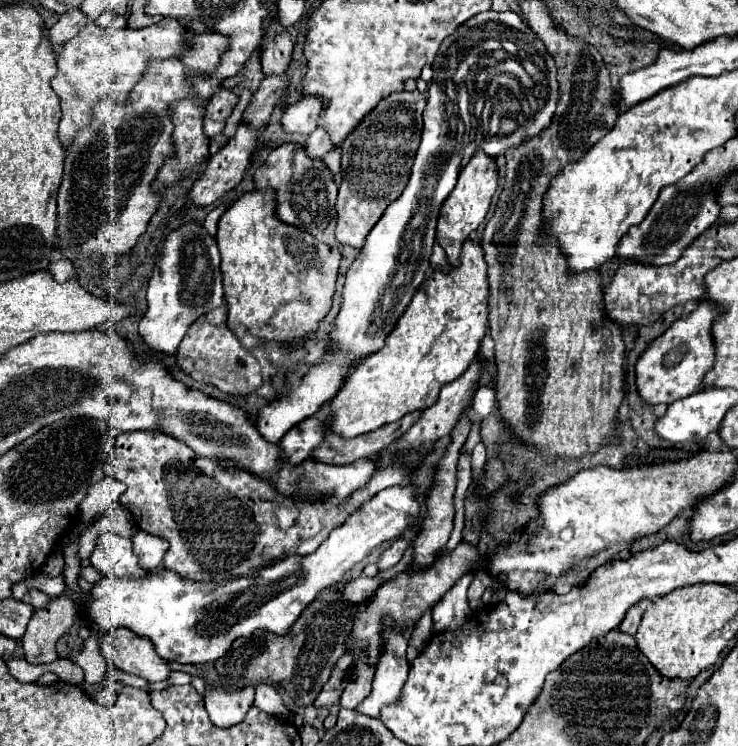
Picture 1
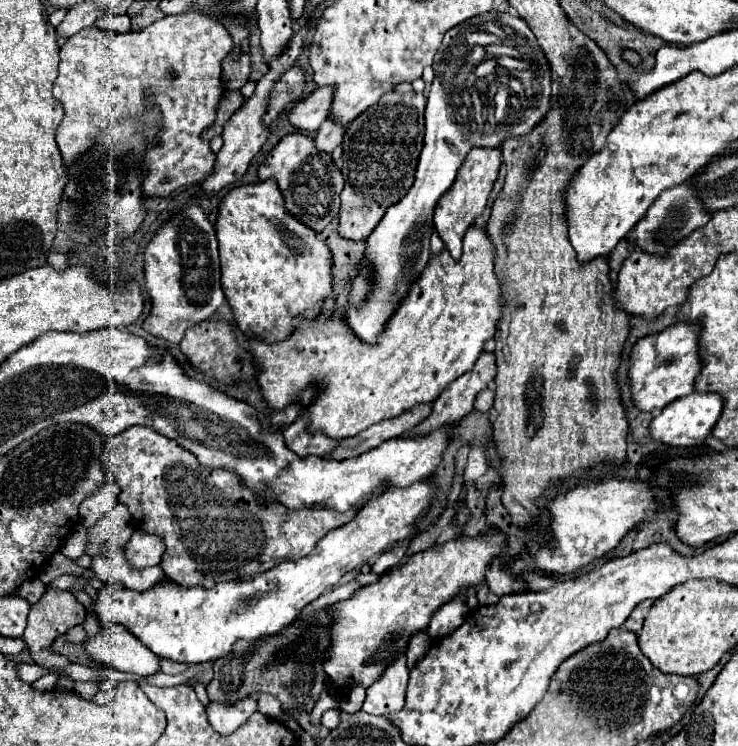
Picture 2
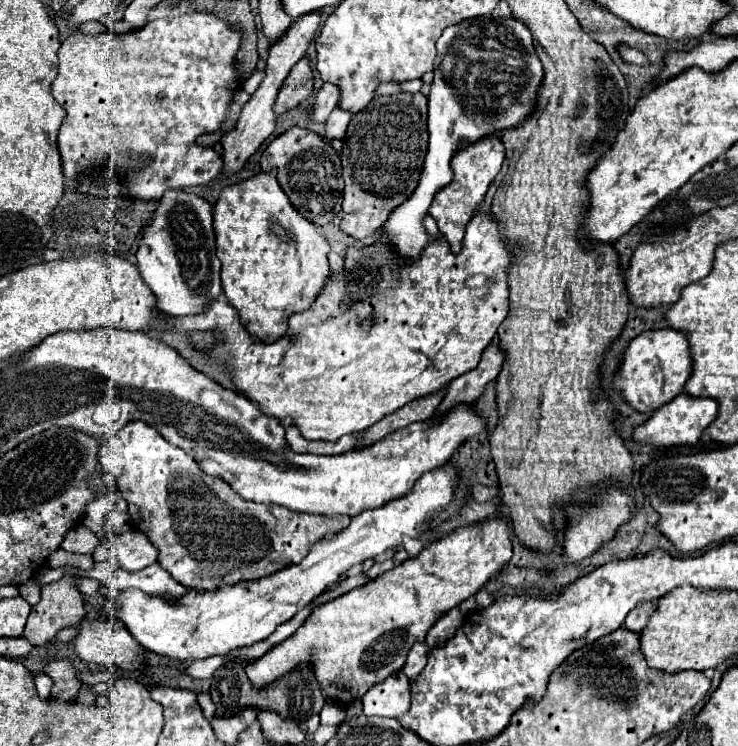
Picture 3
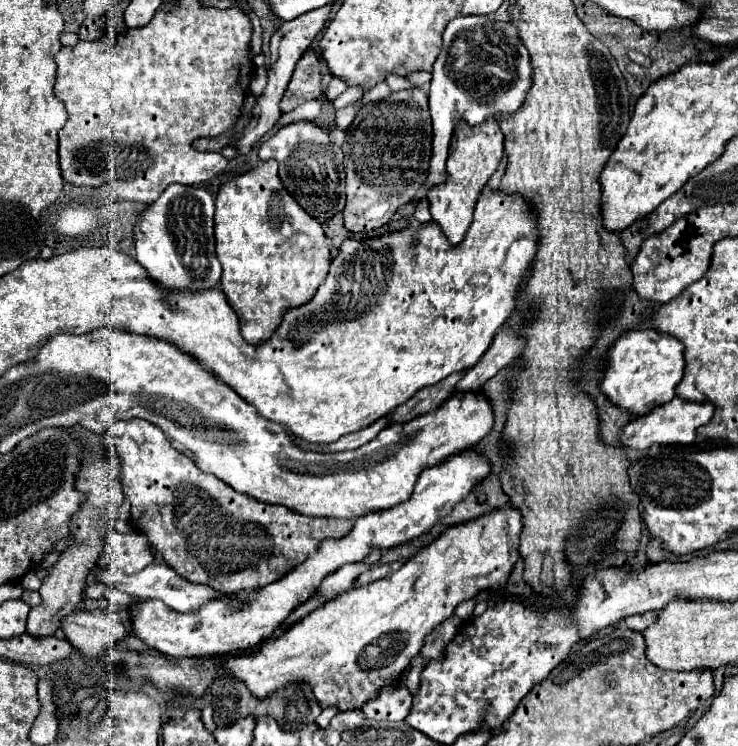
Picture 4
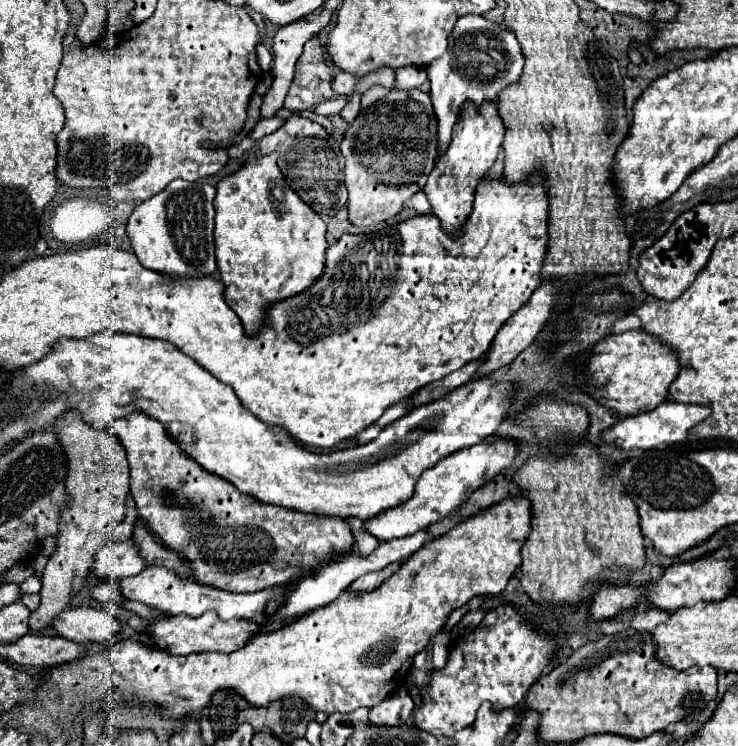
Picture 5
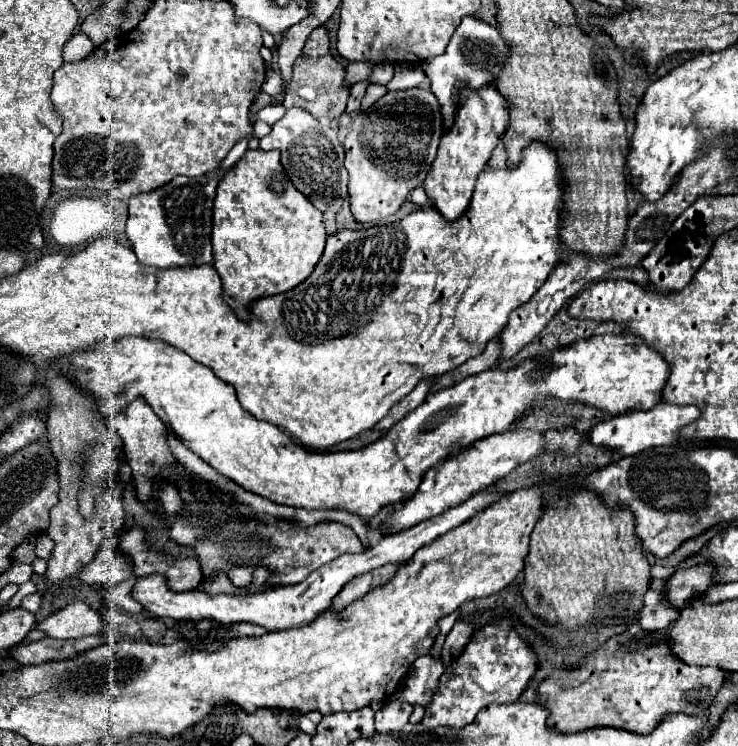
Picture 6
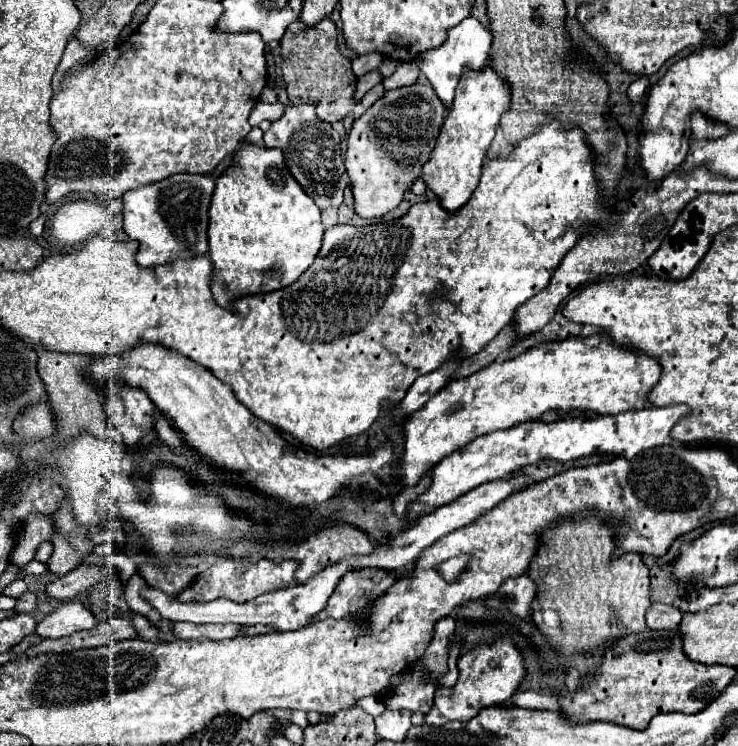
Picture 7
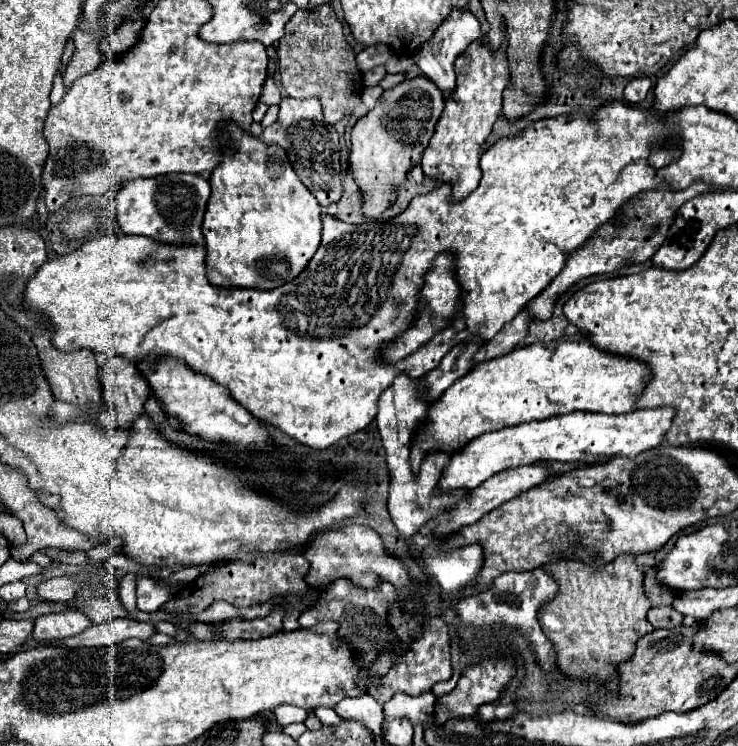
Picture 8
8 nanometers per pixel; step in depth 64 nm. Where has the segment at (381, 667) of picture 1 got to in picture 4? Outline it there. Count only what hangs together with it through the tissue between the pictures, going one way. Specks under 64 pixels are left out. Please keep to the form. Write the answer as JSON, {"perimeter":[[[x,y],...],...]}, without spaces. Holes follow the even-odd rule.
{"perimeter":[[[392,684],[392,688],[384,688],[372,704],[364,704],[364,714],[370,720],[388,720],[388,722],[402,722],[412,708],[412,694],[408,692],[406,684]]]}

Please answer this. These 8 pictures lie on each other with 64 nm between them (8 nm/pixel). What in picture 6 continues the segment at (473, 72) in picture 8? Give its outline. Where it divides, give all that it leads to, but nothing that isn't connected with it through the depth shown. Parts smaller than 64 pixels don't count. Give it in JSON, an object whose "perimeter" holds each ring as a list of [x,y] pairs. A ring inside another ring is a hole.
{"perimeter":[[[486,86],[480,92],[472,90],[462,92],[462,102],[456,112],[454,126],[448,132],[444,132],[438,146],[438,156],[422,186],[432,206],[446,220],[458,220],[466,212],[476,186],[476,178],[488,166],[492,150],[496,148],[500,136],[506,132],[506,124],[508,124],[506,100],[494,86]]]}

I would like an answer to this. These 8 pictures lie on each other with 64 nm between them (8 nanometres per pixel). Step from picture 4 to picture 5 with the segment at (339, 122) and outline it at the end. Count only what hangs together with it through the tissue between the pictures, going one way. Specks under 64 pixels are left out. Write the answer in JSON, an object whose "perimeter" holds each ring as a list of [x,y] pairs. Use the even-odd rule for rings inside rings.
{"perimeter":[[[354,94],[350,102],[344,106],[344,110],[340,112],[340,116],[344,122],[352,122],[358,116],[358,112],[360,112],[360,94]]]}

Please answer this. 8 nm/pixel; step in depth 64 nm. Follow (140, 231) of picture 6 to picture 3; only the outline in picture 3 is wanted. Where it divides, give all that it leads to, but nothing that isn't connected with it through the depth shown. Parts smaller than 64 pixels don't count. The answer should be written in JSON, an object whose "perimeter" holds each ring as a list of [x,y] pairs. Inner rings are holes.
{"perimeter":[[[184,190],[166,192],[166,196],[160,200],[160,206],[150,226],[144,230],[144,238],[140,240],[140,248],[136,256],[138,256],[140,276],[154,292],[160,312],[164,312],[166,316],[188,316],[188,314],[206,312],[208,304],[212,304],[212,300],[218,300],[222,296],[220,260],[216,256],[216,240],[212,228],[212,206],[206,200],[198,198],[196,194]]]}

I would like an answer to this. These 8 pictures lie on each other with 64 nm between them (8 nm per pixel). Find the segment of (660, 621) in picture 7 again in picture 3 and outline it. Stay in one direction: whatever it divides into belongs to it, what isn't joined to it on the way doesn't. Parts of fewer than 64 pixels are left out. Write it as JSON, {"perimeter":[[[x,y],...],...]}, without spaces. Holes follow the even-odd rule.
{"perimeter":[[[640,604],[640,608],[634,608],[634,610],[628,614],[624,626],[626,626],[628,630],[632,630],[632,632],[642,632],[642,630],[644,630],[644,624],[646,624],[648,618],[650,618],[650,614],[652,614],[652,606],[650,606],[650,604]]]}

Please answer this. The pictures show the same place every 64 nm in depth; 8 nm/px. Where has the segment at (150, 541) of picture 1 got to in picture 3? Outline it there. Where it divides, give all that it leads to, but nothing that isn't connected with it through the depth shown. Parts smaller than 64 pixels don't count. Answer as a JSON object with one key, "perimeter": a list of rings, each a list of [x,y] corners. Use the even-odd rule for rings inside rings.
{"perimeter":[[[126,532],[114,538],[114,554],[122,568],[134,572],[142,570],[158,560],[156,546],[148,542],[148,536],[144,532]]]}

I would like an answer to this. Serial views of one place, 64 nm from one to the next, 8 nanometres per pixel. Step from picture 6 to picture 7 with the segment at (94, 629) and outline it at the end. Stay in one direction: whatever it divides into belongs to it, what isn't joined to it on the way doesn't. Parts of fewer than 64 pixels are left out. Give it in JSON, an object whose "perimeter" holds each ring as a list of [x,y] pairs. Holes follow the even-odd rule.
{"perimeter":[[[68,600],[52,614],[46,614],[44,620],[38,622],[36,632],[42,638],[64,638],[80,630],[92,630],[94,626],[94,614],[80,600]]]}

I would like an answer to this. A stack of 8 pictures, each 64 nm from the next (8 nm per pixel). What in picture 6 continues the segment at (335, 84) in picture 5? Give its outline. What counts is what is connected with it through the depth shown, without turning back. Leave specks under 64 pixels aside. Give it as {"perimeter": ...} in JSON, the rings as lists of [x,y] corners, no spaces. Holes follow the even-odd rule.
{"perimeter":[[[356,62],[356,64],[350,64],[346,66],[346,78],[344,78],[344,84],[348,88],[352,88],[356,82],[362,82],[370,76],[372,72],[372,66],[366,66],[366,62]]]}

